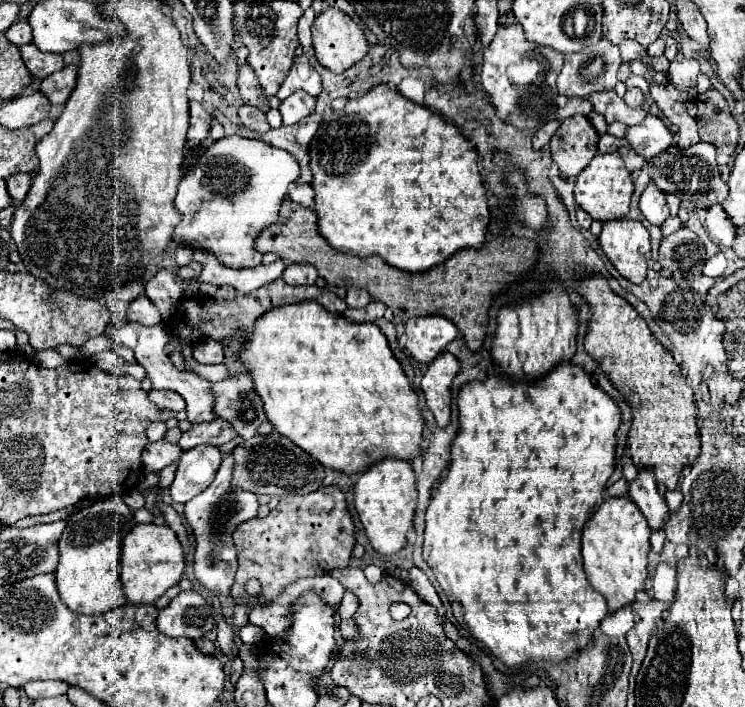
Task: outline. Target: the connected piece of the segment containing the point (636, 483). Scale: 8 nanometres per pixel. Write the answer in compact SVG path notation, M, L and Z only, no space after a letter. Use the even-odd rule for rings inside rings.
M640 470L638 476L630 482L630 498L642 510L652 530L660 530L664 526L668 506L664 496L658 492L656 480L650 470Z

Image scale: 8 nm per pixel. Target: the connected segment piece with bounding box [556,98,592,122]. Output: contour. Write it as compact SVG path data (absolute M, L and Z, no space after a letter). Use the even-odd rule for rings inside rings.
M570 98L568 104L566 104L564 108L558 110L556 118L562 122L562 120L572 118L572 116L576 116L576 114L580 114L580 116L588 116L590 112L592 112L592 108L590 108L582 98Z

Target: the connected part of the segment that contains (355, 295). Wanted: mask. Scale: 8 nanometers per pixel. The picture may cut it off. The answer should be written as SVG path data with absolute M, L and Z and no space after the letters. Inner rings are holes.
M350 288L348 294L346 294L346 304L348 308L362 308L370 302L370 294L366 290L360 290L360 288Z

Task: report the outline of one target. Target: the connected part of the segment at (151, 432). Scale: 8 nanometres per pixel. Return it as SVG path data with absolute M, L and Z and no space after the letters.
M152 422L152 424L146 428L146 436L148 436L150 440L160 440L160 438L164 438L164 434L166 434L166 424L164 424L164 422Z

